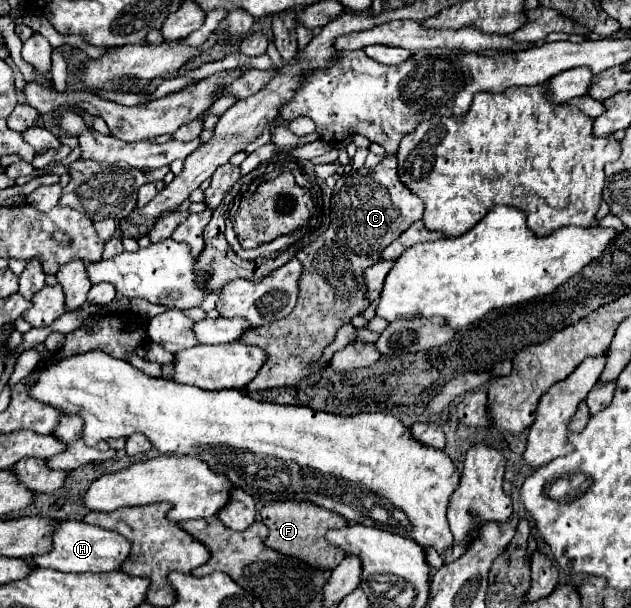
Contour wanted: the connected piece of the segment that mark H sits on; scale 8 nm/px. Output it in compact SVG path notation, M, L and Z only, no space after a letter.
M56 520L52 526L52 550L32 558L32 562L40 568L52 568L60 572L112 572L120 568L130 552L130 542L118 532L76 520Z

